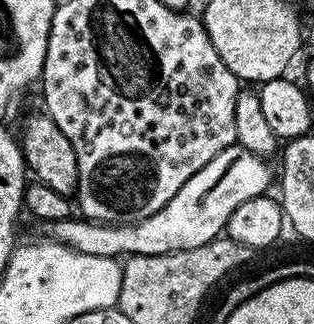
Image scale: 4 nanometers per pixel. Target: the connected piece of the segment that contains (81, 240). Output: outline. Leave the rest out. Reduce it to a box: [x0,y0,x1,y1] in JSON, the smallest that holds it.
[45,142,271,258]

